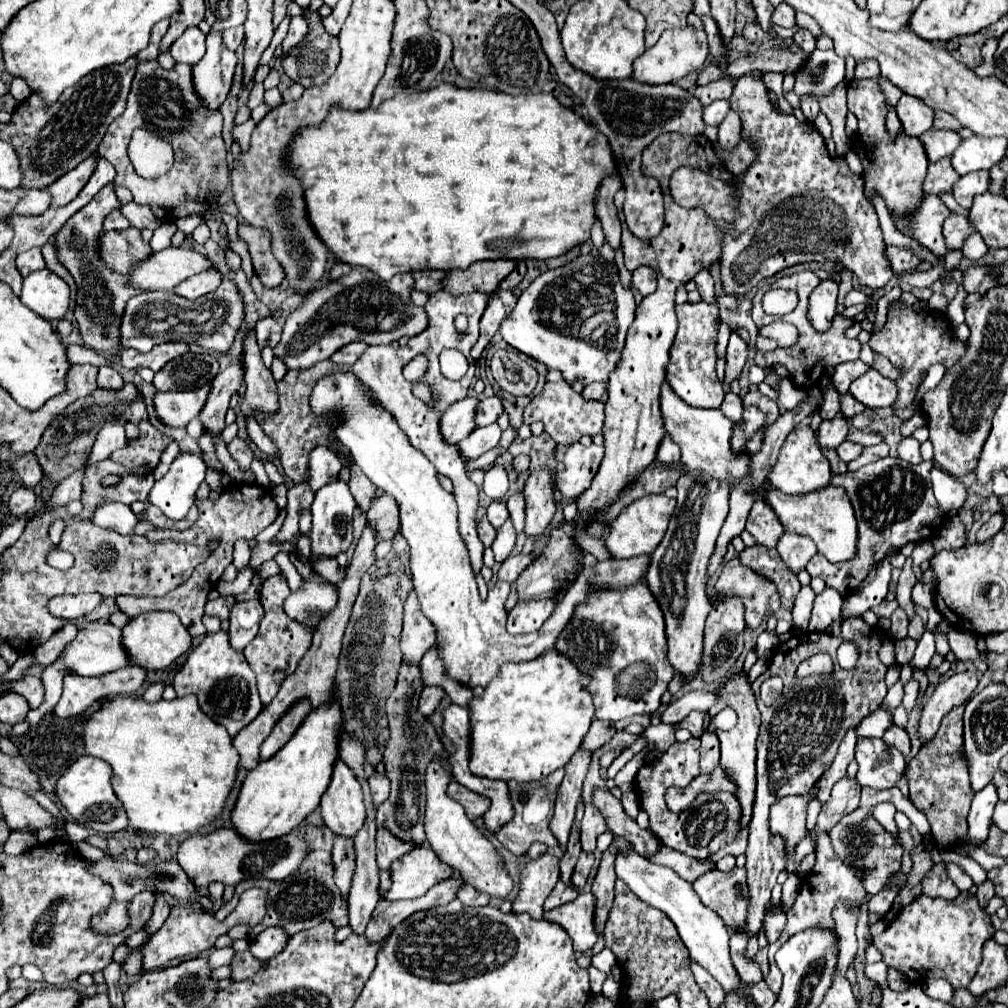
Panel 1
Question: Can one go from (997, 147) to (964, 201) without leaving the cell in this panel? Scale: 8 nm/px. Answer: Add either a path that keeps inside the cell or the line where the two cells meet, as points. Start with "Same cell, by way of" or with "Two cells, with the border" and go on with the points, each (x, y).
Two cells, with the border (962, 176), (967, 175), (967, 173), (972, 173), (975, 171), (990, 170)

